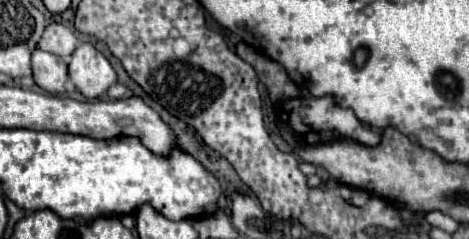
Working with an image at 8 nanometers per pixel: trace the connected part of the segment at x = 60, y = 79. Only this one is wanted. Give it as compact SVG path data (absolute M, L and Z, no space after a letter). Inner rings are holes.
M39 48L33 50L31 56L33 66L33 80L39 88L51 94L63 94L67 82L67 64L59 56L51 52L41 52Z

